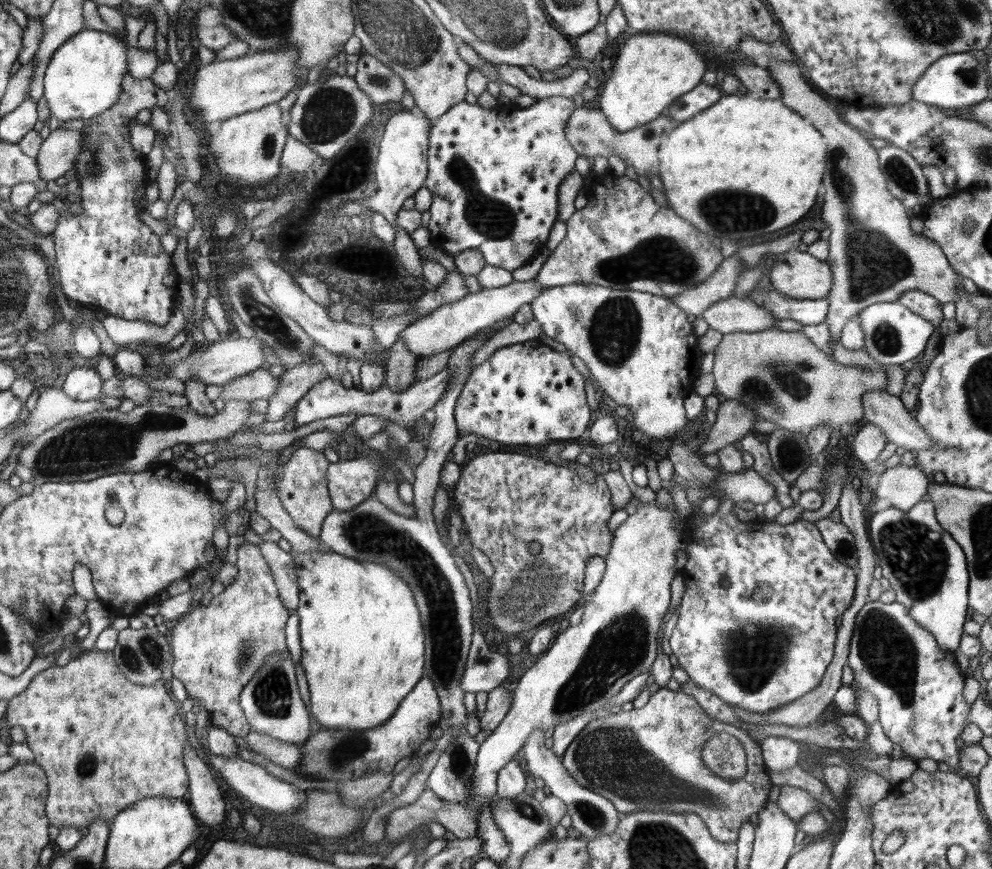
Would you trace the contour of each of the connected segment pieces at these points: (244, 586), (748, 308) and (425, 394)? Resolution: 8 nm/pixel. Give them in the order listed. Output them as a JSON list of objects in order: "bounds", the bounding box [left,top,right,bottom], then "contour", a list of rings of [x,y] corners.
[{"bounds":[172,542,289,740],"contour":[[[244,542],[237,550],[235,565],[238,574],[234,582],[228,585],[223,593],[214,595],[212,602],[206,607],[191,608],[189,615],[179,619],[172,631],[172,650],[174,657],[172,675],[182,683],[190,696],[197,697],[206,707],[210,725],[217,726],[229,732],[232,737],[243,740],[252,731],[246,720],[244,711],[239,705],[239,696],[244,686],[260,671],[266,659],[274,653],[287,651],[285,627],[289,620],[288,610],[279,600],[279,590],[274,582],[269,564],[262,556],[258,545]]]},{"bounds":[701,296,780,335],"contour":[[[730,296],[724,300],[712,303],[710,308],[707,308],[701,315],[701,318],[709,324],[709,326],[721,332],[723,335],[736,332],[760,332],[766,329],[774,328],[774,322],[780,320],[771,312],[764,310],[758,306],[751,298],[738,298]]]},{"bounds":[295,366,451,431],"contour":[[[449,366],[428,379],[422,379],[412,383],[405,391],[395,393],[391,391],[385,384],[376,392],[367,393],[360,388],[345,388],[342,382],[334,381],[330,377],[326,377],[312,386],[302,398],[295,404],[296,428],[309,422],[326,419],[332,416],[356,414],[358,416],[382,416],[390,419],[400,426],[412,431],[418,421],[428,410],[435,406],[435,402],[441,398],[444,390],[447,389],[451,376],[449,375]]]}]

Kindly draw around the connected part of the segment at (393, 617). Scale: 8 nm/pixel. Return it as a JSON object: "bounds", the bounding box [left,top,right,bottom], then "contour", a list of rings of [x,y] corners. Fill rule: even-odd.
{"bounds":[289,548,425,730],"contour":[[[325,548],[322,551],[319,549],[310,552],[291,550],[289,553],[294,557],[298,577],[299,604],[297,616],[302,650],[301,664],[310,686],[310,714],[314,716],[321,728],[328,730],[368,730],[384,724],[397,711],[404,697],[425,676],[424,628],[421,624],[420,610],[416,605],[416,601],[414,601],[414,593],[401,576],[382,564],[368,562],[367,560],[360,562]]]}

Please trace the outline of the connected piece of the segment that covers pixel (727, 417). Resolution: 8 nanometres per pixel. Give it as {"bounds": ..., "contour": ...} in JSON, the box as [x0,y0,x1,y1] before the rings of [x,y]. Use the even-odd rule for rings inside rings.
{"bounds":[700,400,758,455],"contour":[[[726,400],[720,403],[716,416],[707,440],[700,446],[700,455],[712,454],[726,445],[734,445],[736,440],[756,431],[754,421],[758,417],[757,414],[750,412],[740,402]]]}

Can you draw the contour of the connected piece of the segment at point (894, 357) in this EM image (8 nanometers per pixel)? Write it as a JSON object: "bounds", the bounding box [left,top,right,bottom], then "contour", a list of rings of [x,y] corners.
{"bounds":[859,301,936,366],"contour":[[[898,301],[879,302],[863,308],[859,312],[859,325],[864,333],[865,351],[884,366],[902,365],[912,358],[917,358],[936,329],[930,321],[914,314]]]}

